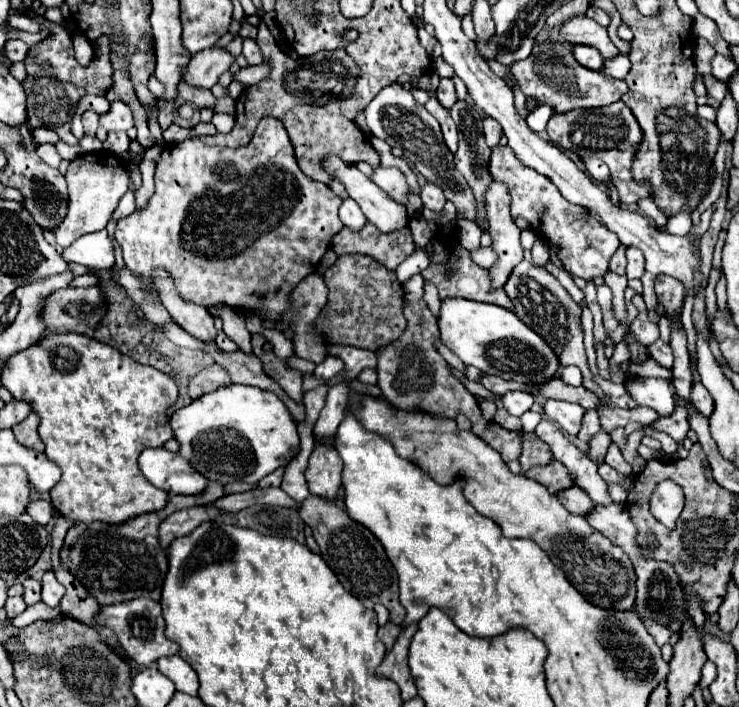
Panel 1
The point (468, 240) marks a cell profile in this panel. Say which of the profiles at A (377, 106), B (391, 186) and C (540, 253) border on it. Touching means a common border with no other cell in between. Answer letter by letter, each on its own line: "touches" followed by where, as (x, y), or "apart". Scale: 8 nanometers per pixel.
A: touches (469, 219)
B: apart
C: apart

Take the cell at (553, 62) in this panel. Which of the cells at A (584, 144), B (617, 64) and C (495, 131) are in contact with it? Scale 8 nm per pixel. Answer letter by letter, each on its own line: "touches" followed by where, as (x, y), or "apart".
A: touches (588, 108)
B: touches (612, 76)
C: apart

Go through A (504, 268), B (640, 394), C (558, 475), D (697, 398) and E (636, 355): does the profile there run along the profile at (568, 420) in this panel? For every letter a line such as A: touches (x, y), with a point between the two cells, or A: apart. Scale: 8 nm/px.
A: apart
B: apart
C: apart
D: apart
E: apart

